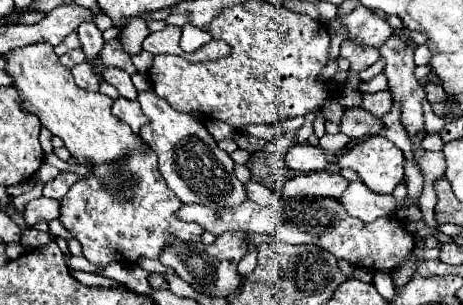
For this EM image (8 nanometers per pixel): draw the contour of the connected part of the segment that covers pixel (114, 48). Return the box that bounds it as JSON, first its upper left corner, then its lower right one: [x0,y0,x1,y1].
[97,37,138,76]

